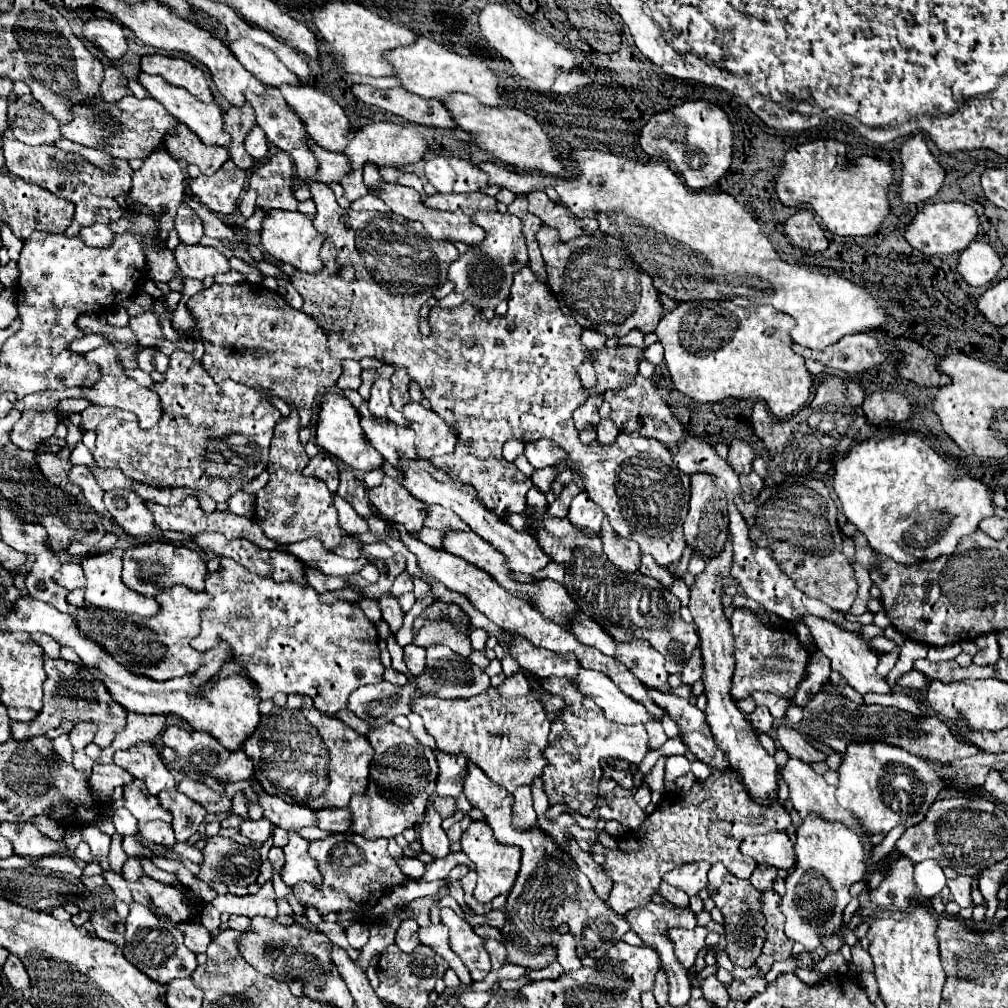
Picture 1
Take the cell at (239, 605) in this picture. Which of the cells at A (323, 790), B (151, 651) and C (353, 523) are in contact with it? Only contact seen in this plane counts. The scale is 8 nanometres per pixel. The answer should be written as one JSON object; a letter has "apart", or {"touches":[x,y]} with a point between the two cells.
{"A":{"touches":[313,703]},"B":{"touches":[200,623]},"C":"apart"}

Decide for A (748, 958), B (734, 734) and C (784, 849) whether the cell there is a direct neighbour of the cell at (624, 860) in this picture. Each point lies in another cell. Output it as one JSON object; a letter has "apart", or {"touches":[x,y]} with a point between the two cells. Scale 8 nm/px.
{"A":{"touches":[729,870]},"B":{"touches":[749,792]},"C":{"touches":[744,853]}}

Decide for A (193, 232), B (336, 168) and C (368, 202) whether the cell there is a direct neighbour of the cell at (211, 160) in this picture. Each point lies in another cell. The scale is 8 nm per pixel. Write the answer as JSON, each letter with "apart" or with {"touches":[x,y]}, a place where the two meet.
{"A":"apart","B":"apart","C":"apart"}

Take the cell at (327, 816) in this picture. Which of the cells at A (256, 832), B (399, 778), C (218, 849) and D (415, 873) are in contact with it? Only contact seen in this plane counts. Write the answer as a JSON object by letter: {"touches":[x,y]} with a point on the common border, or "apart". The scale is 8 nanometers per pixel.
{"A":"apart","B":{"touches":[350,817]},"C":"apart","D":"apart"}

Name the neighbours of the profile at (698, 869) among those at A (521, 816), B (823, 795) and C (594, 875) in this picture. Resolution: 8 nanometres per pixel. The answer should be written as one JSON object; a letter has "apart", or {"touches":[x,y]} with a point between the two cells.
{"A":"apart","B":"apart","C":"apart"}

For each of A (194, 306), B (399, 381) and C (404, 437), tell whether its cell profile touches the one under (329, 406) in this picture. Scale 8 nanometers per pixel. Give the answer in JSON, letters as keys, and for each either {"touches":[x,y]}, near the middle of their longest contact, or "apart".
{"A":{"touches":[322,394]},"B":"apart","C":{"touches":[367,436]}}

